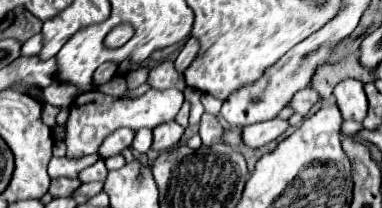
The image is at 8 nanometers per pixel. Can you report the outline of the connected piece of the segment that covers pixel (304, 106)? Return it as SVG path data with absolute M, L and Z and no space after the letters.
M306 88L306 90L300 90L292 96L292 102L288 102L288 108L292 108L300 116L306 116L316 100L318 100L318 94L314 90Z

